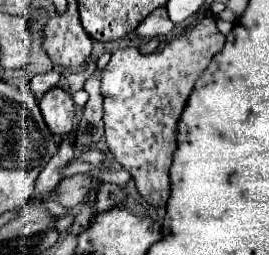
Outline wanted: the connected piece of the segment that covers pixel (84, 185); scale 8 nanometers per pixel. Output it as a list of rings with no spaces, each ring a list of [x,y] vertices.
[[[75,174],[71,178],[63,178],[53,194],[53,200],[61,202],[63,206],[77,208],[93,190],[93,176],[91,174]]]

